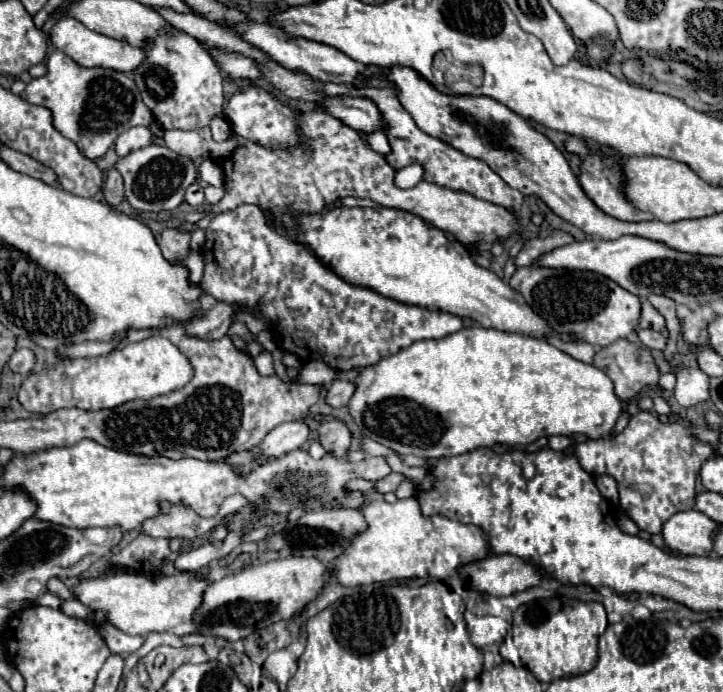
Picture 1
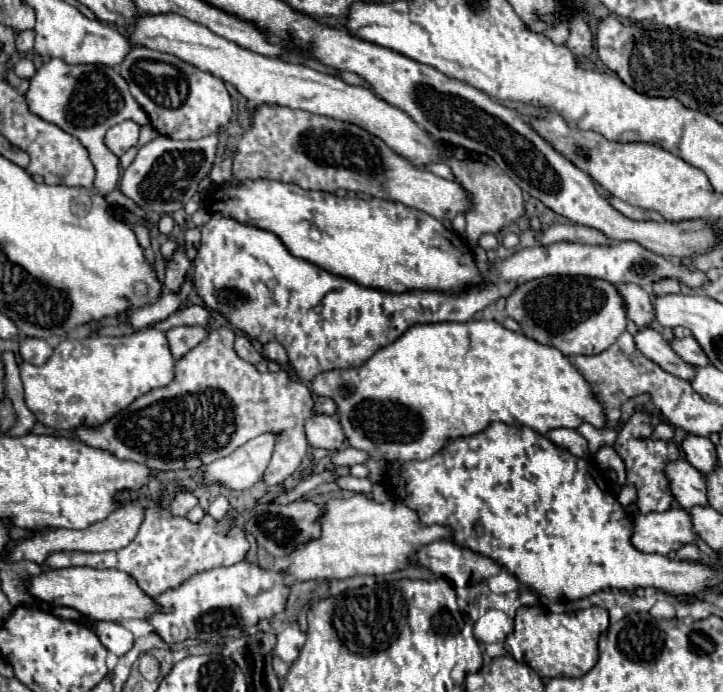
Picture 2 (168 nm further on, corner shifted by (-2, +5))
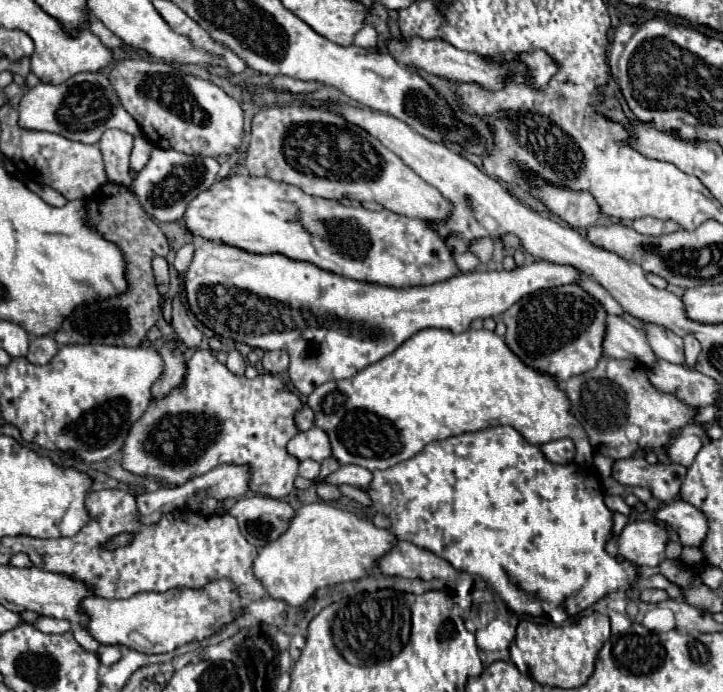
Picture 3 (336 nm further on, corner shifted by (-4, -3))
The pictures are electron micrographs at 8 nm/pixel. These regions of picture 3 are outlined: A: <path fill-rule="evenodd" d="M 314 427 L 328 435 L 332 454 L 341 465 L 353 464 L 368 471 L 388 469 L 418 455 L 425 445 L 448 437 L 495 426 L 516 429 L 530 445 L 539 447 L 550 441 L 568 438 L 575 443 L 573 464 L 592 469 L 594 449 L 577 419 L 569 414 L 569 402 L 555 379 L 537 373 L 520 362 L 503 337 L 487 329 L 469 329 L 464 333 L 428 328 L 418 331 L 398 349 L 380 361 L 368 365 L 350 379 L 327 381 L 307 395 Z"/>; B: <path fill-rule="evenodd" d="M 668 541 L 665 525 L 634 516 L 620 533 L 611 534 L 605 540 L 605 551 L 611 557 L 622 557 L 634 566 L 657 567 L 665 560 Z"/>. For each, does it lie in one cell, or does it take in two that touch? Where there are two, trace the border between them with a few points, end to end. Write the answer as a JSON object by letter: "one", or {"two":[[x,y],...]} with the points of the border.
{"A":"one","B":"one"}

